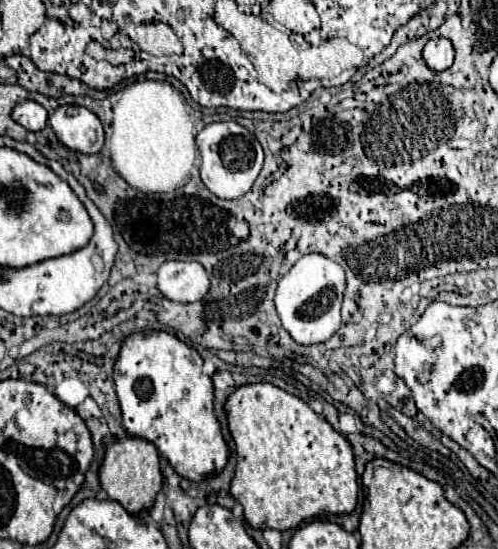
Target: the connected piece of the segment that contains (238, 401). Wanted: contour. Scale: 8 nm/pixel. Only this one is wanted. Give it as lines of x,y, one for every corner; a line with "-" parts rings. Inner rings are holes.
259,382
239,386
225,400
223,410
227,414
227,428
237,446
237,466
231,480
231,496
243,504
245,520
253,528
289,530
321,512
353,512
359,492
353,448
349,440
335,432
323,416
315,414
307,402
269,382

